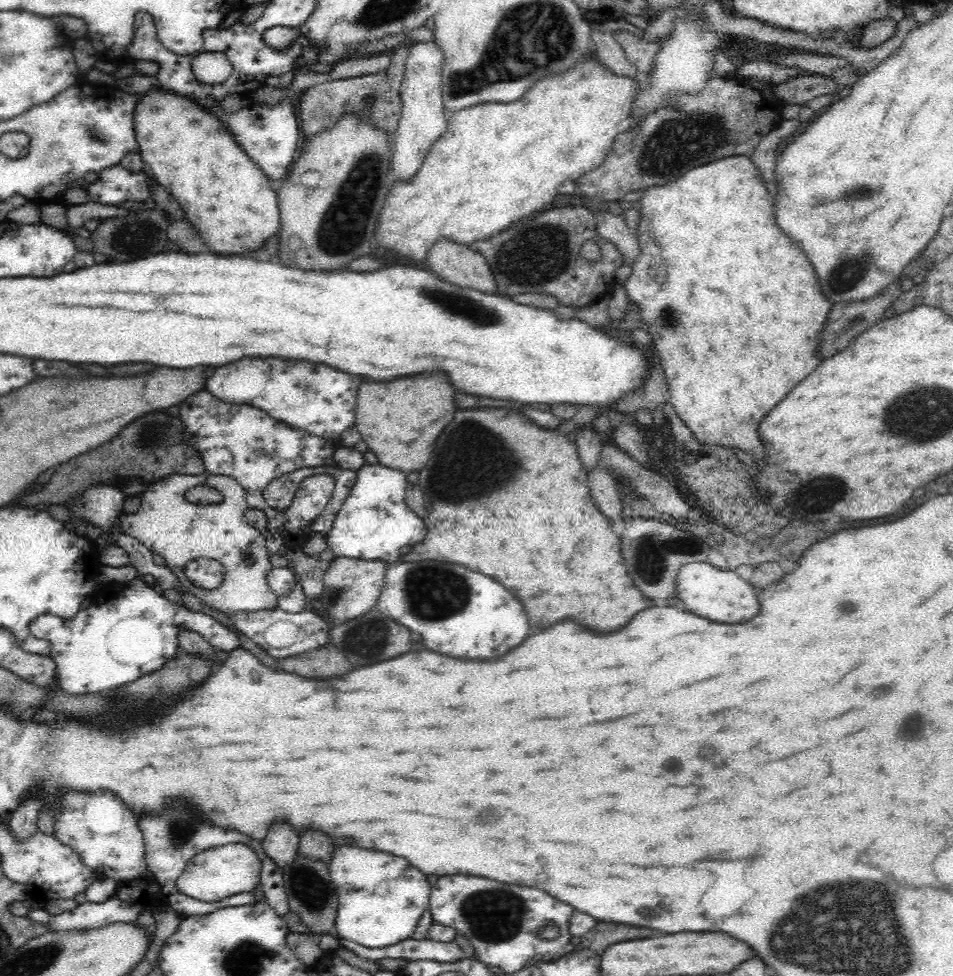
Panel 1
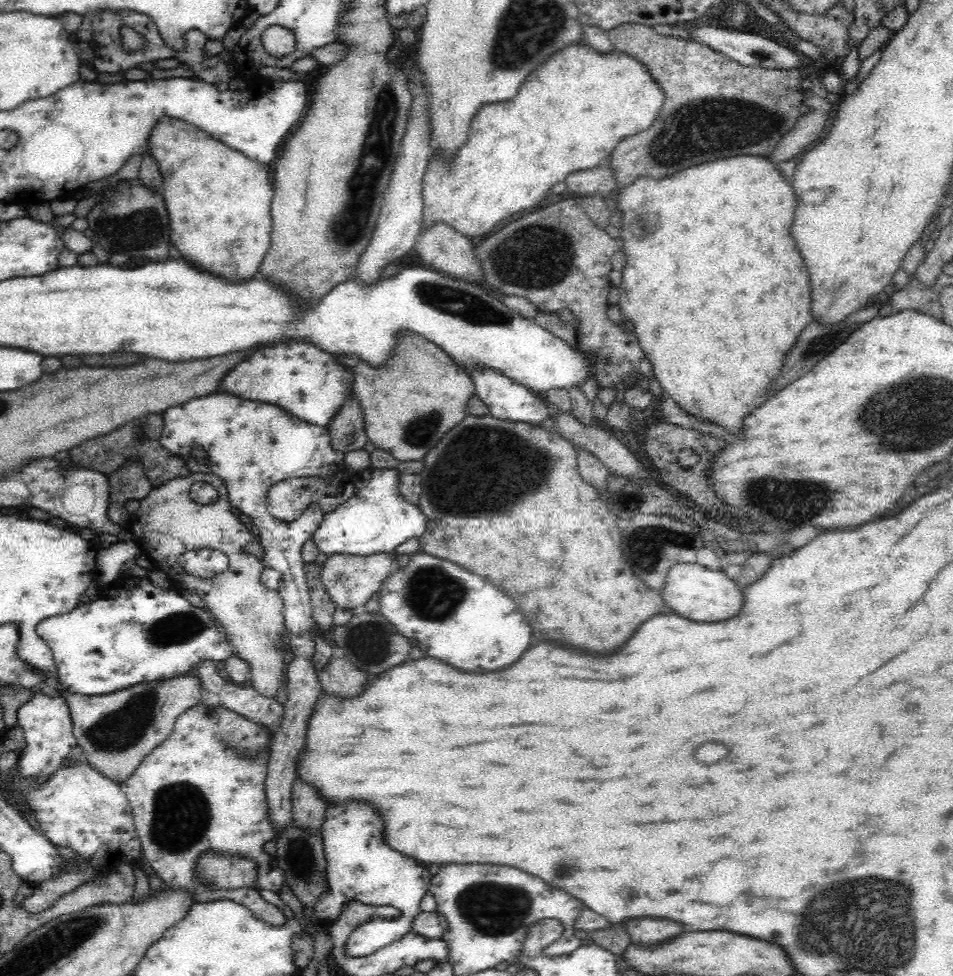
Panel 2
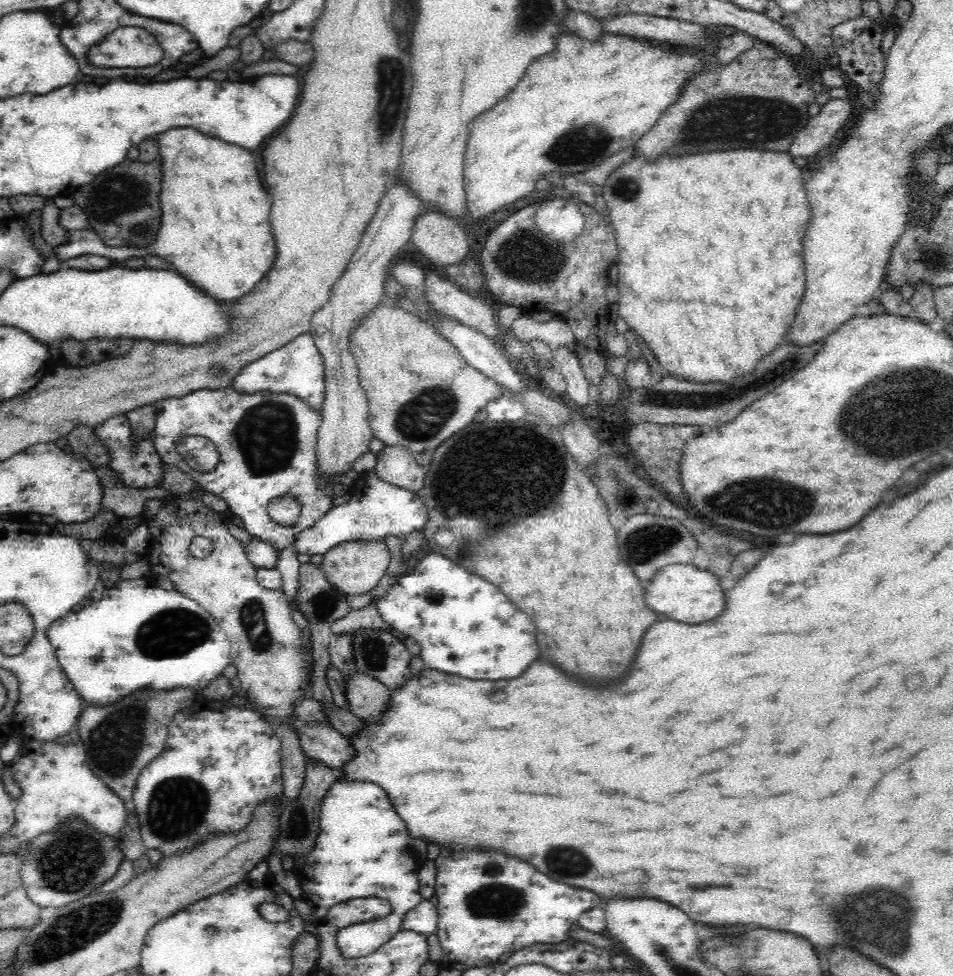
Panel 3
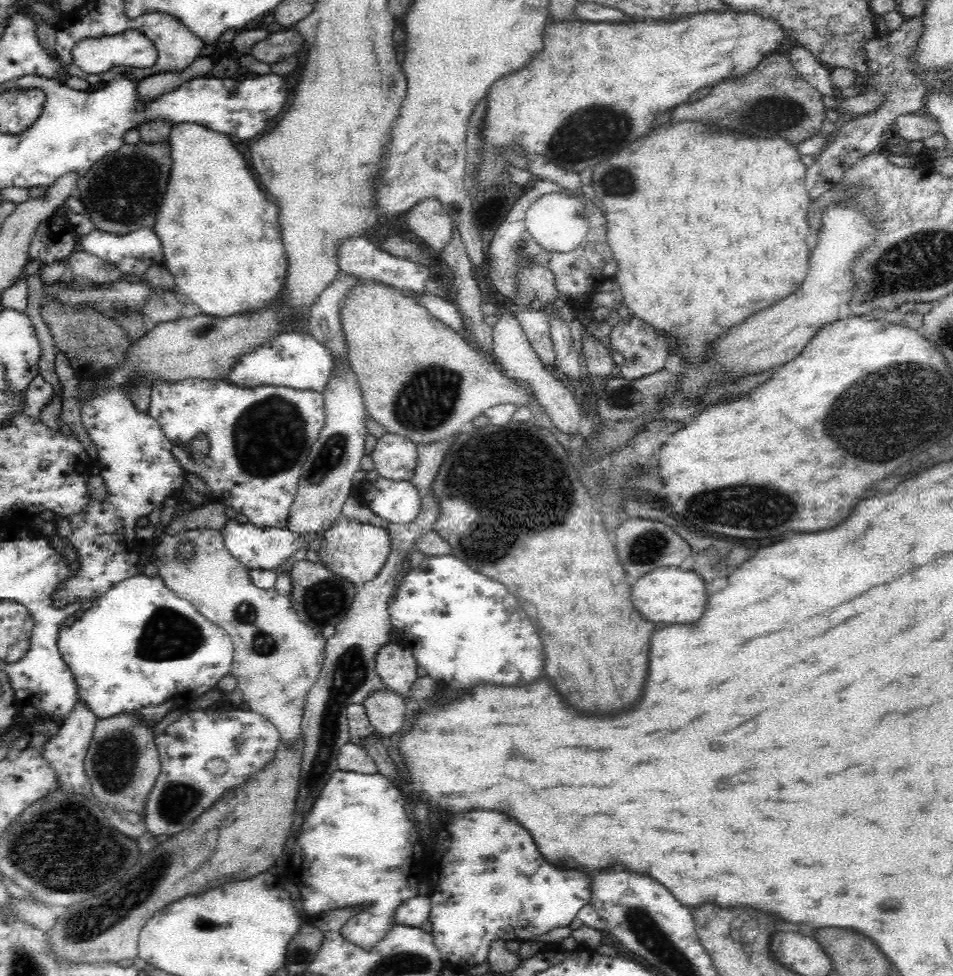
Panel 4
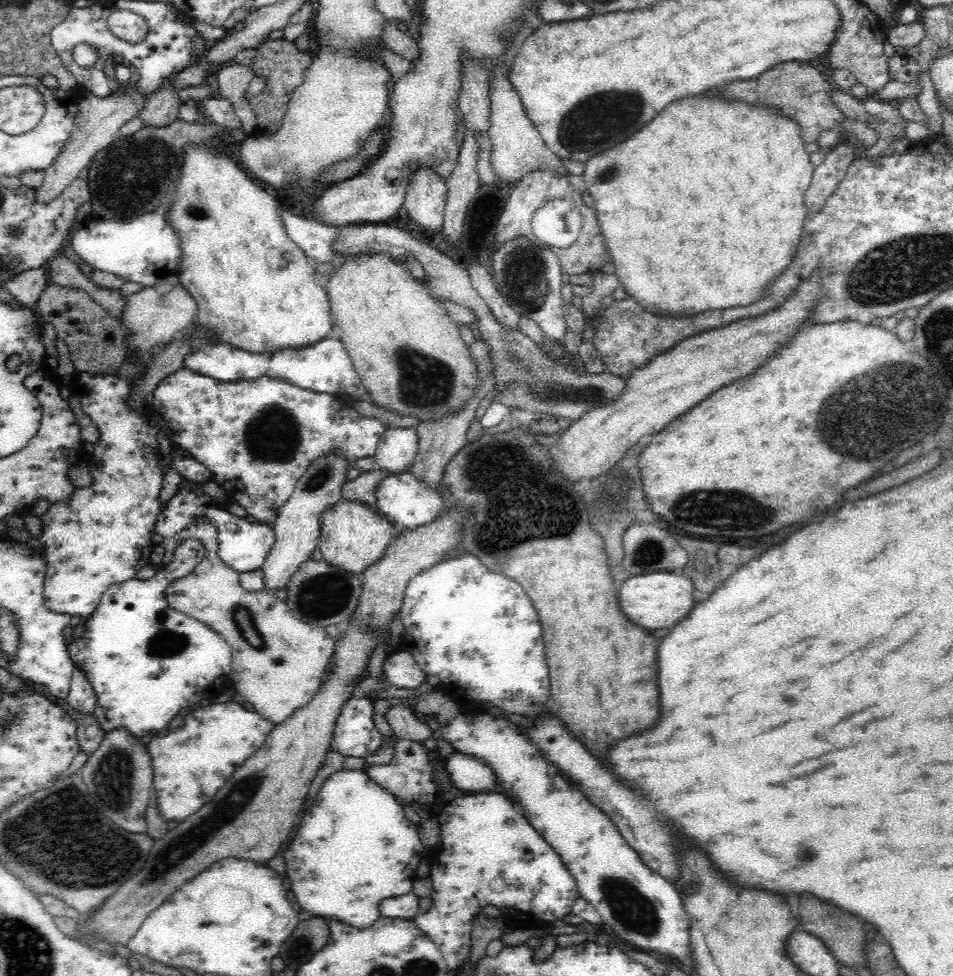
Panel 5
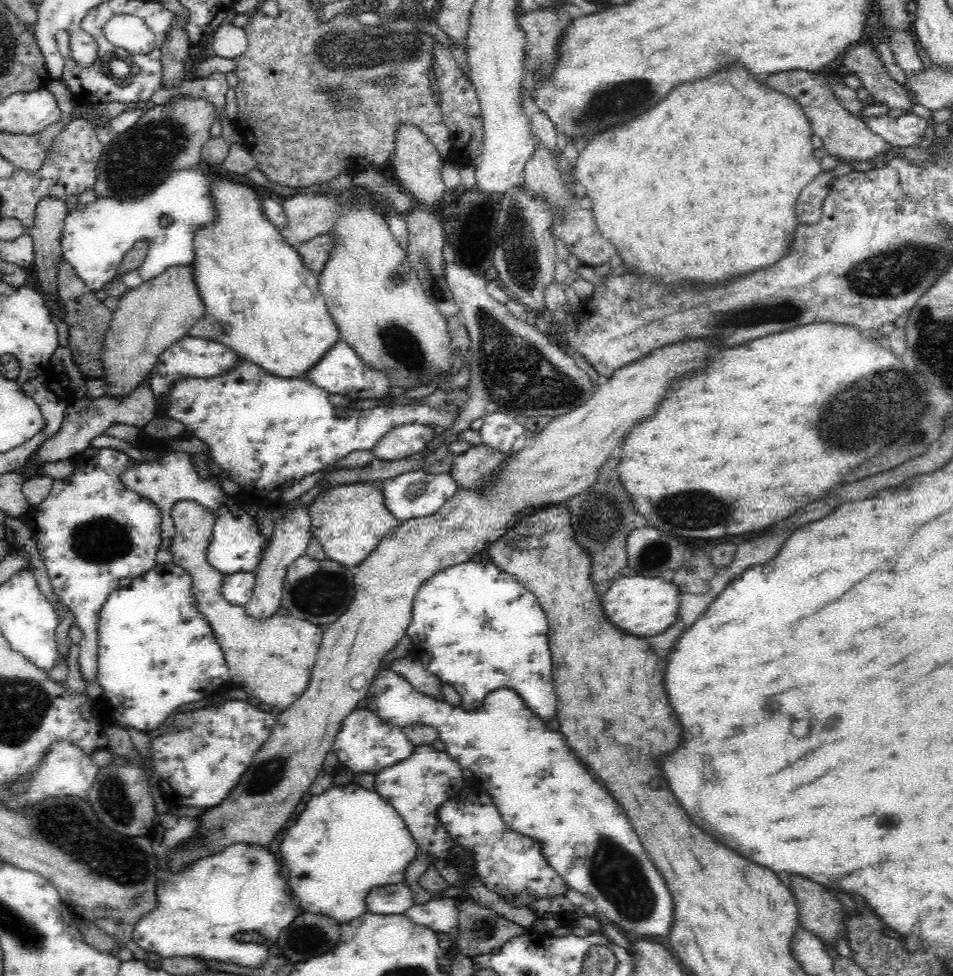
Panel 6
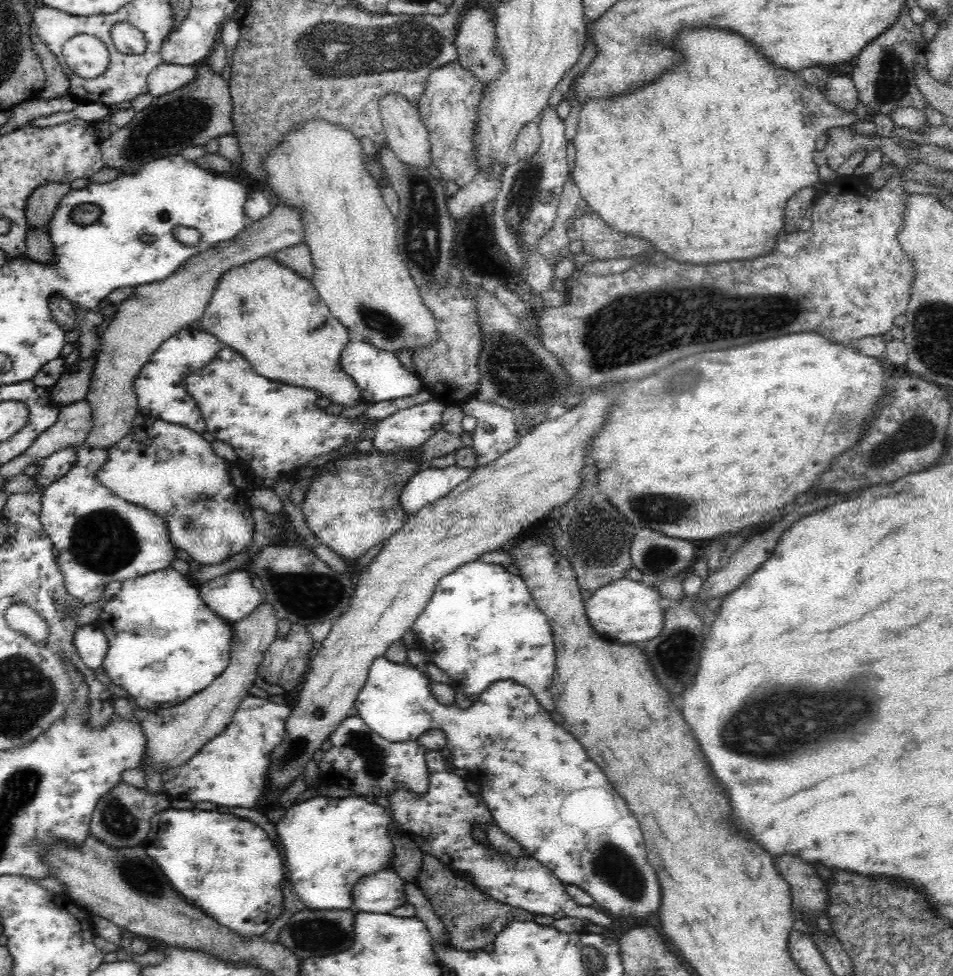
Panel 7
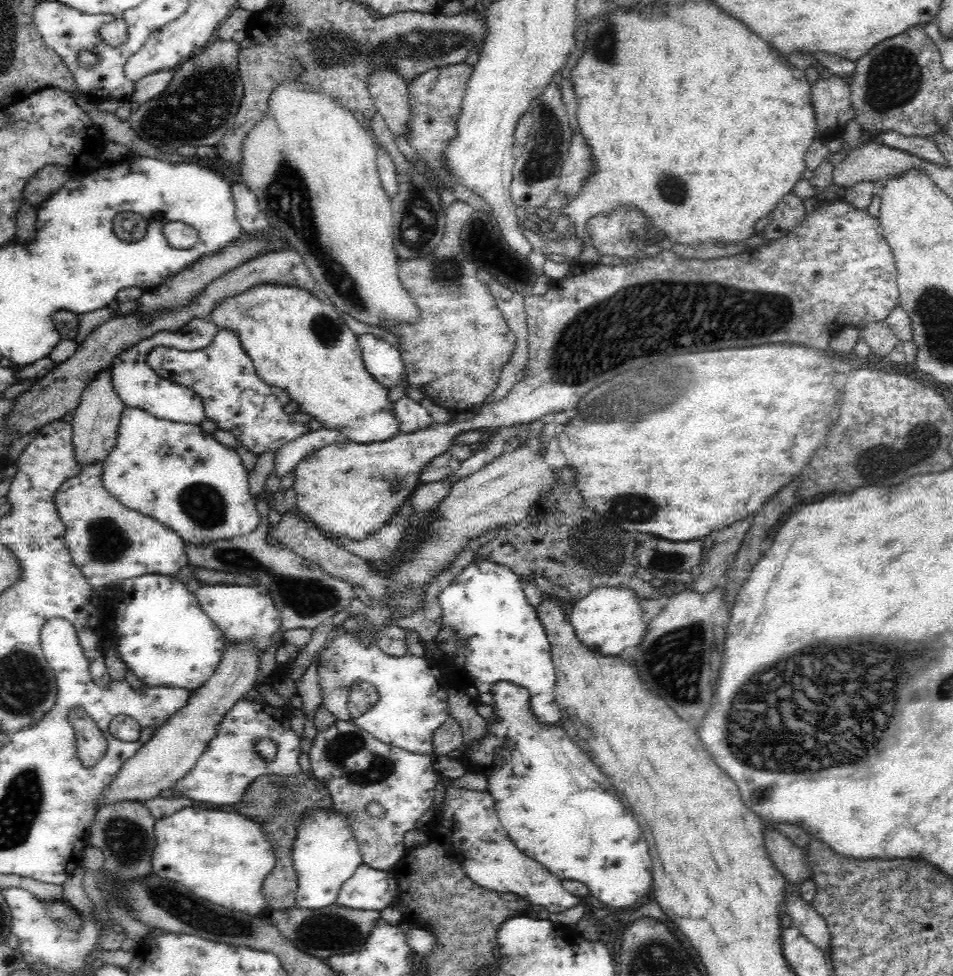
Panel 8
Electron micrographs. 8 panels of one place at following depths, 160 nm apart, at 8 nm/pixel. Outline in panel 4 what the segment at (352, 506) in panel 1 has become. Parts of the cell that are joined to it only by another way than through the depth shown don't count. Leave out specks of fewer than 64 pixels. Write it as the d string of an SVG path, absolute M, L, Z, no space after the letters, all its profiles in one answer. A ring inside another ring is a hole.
M375 468L366 472L364 480L360 484L360 490L361 505L368 507L376 516L389 522L392 528L410 524L421 511L421 496L414 484L382 478ZM230 519L226 527L221 530L228 553L236 558L236 561L245 564L252 570L276 570L282 563L292 558L296 551L309 550L310 546L315 546L317 543L320 545L326 531L297 534L287 528L257 527L250 523L240 524L235 519Z

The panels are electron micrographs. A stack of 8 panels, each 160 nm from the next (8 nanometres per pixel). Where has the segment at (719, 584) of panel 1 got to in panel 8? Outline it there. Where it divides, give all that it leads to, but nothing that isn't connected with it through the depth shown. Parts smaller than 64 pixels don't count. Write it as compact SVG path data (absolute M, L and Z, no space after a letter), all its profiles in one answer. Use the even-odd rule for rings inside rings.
M600 586L578 599L568 614L575 636L585 646L596 648L604 656L618 656L630 646L638 646L647 635L648 624L643 619L643 609L636 593L625 586Z

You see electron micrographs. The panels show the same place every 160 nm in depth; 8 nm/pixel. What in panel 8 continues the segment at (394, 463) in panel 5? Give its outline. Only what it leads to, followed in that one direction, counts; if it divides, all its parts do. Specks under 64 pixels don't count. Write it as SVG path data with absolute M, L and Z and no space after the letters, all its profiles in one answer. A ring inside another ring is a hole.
M402 397L394 404L395 418L399 422L399 434L412 434L418 430L428 430L433 419L430 412L420 403Z

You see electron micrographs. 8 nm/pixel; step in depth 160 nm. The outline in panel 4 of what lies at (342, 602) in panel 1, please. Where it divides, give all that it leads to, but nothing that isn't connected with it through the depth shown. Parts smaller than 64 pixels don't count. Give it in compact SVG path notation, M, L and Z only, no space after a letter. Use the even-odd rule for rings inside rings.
M339 516L325 532L325 537L318 548L322 563L333 575L342 577L356 588L378 576L380 569L388 560L391 552L389 531L370 524L360 524Z

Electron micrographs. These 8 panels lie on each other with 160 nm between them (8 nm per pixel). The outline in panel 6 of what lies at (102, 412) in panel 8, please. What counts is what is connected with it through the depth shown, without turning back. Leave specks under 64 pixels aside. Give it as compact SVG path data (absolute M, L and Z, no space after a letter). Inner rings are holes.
M302 192L291 198L284 198L282 202L283 210L288 215L288 223L279 229L279 234L285 238L287 244L297 246L303 242L309 241L318 235L324 235L325 232L338 222L336 215L335 202L329 200L327 194L312 194L311 192ZM190 264L173 266L158 277L126 291L113 312L101 352L104 374L100 379L105 382L108 397L124 396L139 386L149 376L159 356L172 343L182 339L203 314L204 303L192 279Z

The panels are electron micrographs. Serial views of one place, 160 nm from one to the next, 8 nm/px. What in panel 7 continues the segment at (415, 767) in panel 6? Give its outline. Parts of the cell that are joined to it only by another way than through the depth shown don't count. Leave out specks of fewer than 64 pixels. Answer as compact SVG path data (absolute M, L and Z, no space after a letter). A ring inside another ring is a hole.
M426 750L424 760L428 769L428 788L423 794L400 786L386 794L390 804L389 809L400 829L414 841L423 853L432 855L441 863L451 868L456 873L464 874L471 878L484 895L498 900L509 906L524 908L530 914L554 916L555 920L561 918L578 918L588 920L593 926L610 926L612 920L600 911L590 906L582 906L570 899L565 891L565 885L560 879L533 857L510 861L504 859L498 851L494 851L488 843L478 843L472 837L470 826L479 824L486 831L486 826L493 822L492 813L481 796L474 797L465 787L466 778L454 773L450 765L438 750Z

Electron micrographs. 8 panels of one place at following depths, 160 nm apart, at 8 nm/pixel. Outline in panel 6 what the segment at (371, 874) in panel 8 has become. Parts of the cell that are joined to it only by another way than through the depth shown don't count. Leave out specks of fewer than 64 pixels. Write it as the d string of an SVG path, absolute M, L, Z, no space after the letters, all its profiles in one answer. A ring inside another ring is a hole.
M390 885L372 889L366 898L366 907L371 914L389 916L394 914L406 915L415 906L413 893L408 885Z

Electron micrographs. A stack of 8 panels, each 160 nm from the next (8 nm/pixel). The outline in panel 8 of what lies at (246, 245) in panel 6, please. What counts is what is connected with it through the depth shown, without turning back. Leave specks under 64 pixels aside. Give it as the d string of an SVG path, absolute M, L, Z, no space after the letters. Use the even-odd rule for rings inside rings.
M262 282L239 294L222 298L216 302L208 318L219 329L228 328L238 335L240 345L252 359L256 375L262 381L283 390L289 400L302 406L302 412L314 416L326 429L340 430L340 434L358 445L385 442L399 432L399 422L392 414L392 404L388 404L388 392L364 369L357 335L329 301L320 300L309 290L297 286Z

